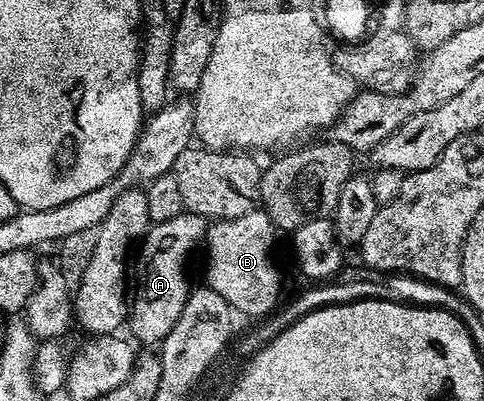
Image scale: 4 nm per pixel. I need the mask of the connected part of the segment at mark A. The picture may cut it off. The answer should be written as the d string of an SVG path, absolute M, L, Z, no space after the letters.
M188 211L155 223L148 229L134 260L136 282L133 282L128 298L128 322L132 324L131 337L137 343L140 341L153 348L159 347L174 328L192 290L186 274L187 258L199 243L203 243L207 231L208 220Z

